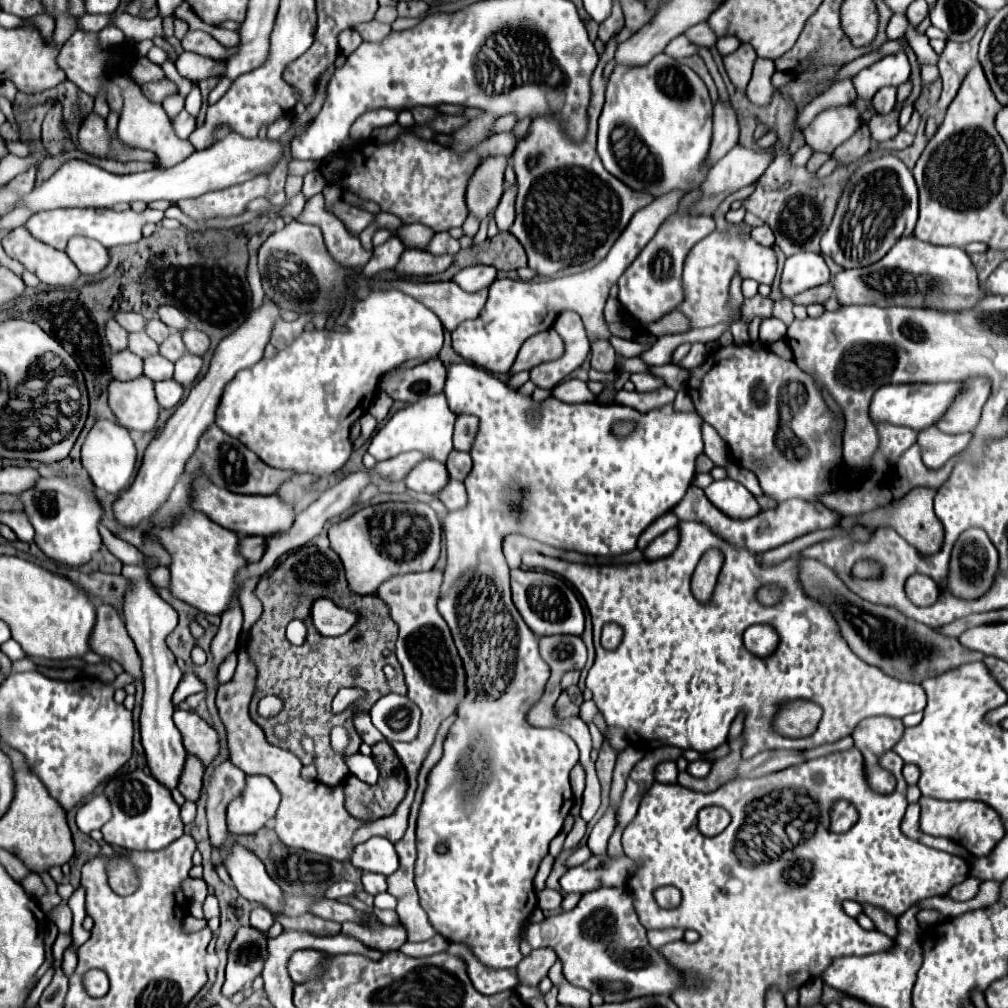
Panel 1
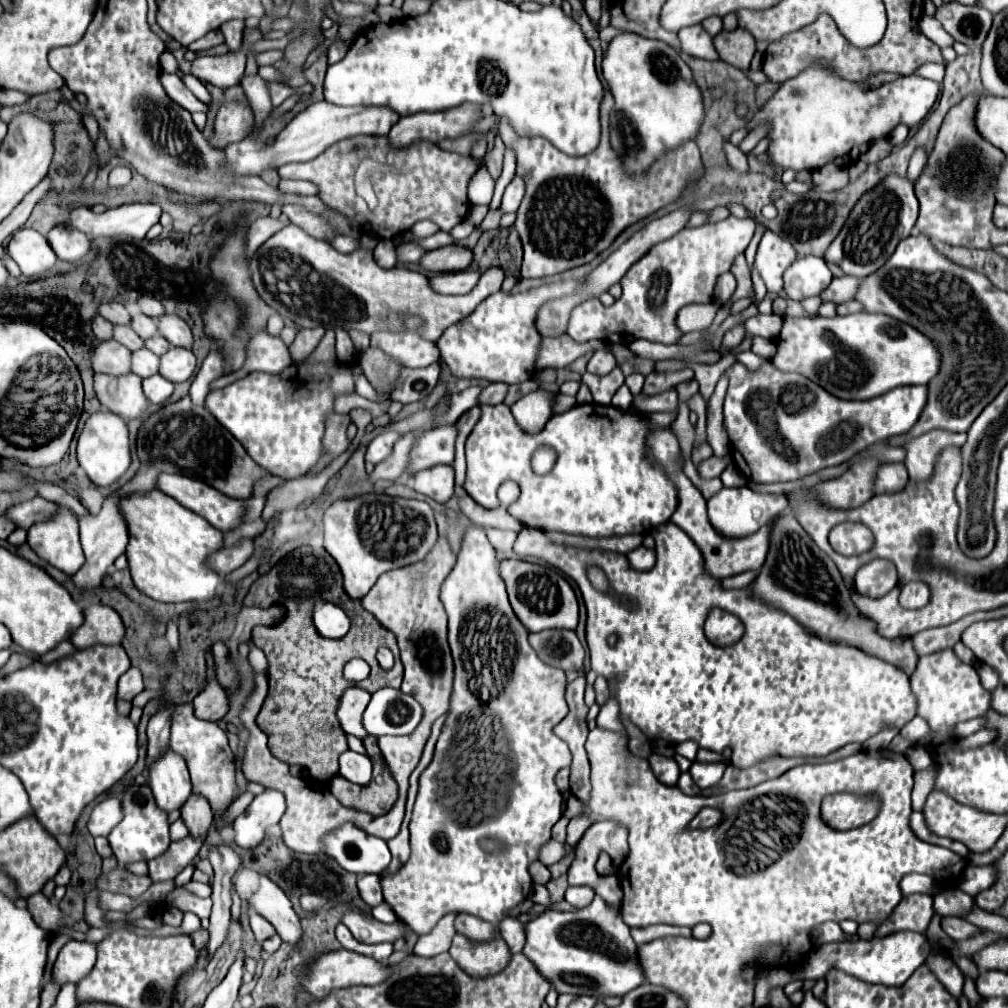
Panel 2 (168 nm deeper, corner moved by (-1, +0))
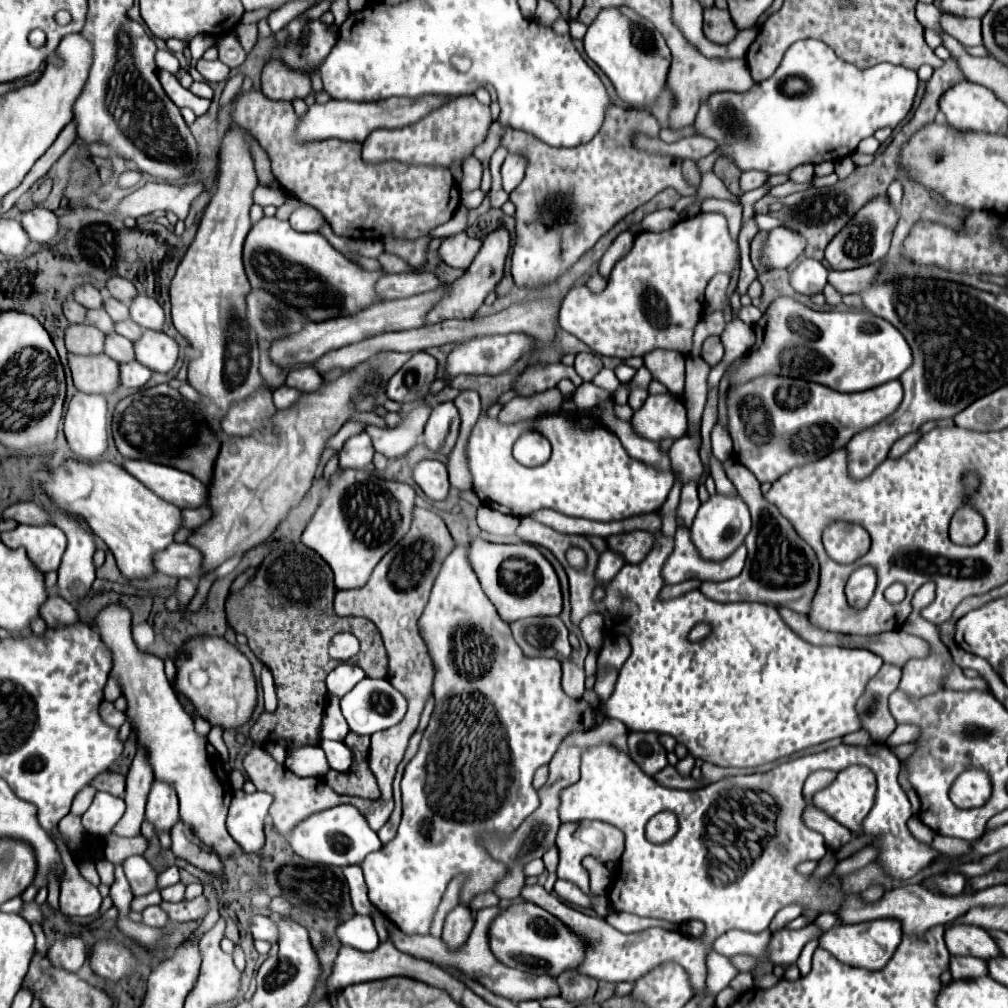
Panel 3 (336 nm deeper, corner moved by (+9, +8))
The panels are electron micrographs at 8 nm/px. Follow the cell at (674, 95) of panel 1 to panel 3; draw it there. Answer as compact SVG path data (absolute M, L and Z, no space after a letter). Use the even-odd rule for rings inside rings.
M606 8L588 26L584 36L586 56L610 78L616 94L634 108L648 108L666 86L670 50L662 34L630 8Z

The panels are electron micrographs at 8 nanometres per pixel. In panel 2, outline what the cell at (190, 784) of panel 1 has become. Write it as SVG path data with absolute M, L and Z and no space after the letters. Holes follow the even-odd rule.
M190 794L190 798L184 802L184 806L180 810L182 810L182 820L186 822L192 836L208 834L208 826L214 816L212 816L212 808L210 808L208 800L204 800L204 796Z

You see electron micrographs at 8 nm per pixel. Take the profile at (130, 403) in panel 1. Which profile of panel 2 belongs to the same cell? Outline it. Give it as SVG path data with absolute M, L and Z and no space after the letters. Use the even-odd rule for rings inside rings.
M96 374L94 388L96 388L98 400L102 402L102 406L122 416L126 422L136 420L136 418L142 420L146 416L146 408L150 406L150 400L144 396L140 376L136 374L128 374L128 376Z

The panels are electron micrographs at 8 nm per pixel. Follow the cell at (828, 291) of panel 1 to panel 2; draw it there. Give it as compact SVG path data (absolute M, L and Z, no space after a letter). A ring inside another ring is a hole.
M842 276L842 278L834 278L830 282L830 286L820 294L822 302L834 302L834 304L842 304L854 298L856 288L858 288L858 278L854 276Z

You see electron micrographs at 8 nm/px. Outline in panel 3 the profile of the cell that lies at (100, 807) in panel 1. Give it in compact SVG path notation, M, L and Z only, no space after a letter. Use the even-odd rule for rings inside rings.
M96 792L94 802L82 816L82 826L88 834L106 836L112 832L116 822L122 818L124 808L126 804L122 798L116 798L108 792Z

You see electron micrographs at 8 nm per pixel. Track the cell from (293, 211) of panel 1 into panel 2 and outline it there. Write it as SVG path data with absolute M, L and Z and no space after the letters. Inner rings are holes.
M334 236L334 238L330 238L328 242L330 242L336 250L340 250L340 252L352 252L352 250L358 248L358 240L354 240L354 238L350 238L350 236Z

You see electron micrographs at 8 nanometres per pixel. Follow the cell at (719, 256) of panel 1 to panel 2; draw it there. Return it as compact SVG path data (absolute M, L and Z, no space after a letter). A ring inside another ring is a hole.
M766 230L758 246L754 266L768 292L780 293L782 274L794 262L794 258L796 258L796 250L792 248L792 244L788 244L788 240L776 236L774 232Z

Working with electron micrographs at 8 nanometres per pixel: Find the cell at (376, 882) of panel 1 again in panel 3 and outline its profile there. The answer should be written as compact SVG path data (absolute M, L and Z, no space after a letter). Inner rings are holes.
M346 866L344 876L346 876L348 886L350 886L350 898L352 898L356 914L368 916L372 910L372 904L370 904L368 894L366 894L366 882L362 876L362 868L360 866Z

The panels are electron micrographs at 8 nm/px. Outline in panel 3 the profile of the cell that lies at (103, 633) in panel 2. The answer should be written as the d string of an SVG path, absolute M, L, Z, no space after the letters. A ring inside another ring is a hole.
M50 594L46 598L46 604L42 604L42 612L40 612L40 618L50 626L68 626L68 624L74 624L78 622L78 614L74 610L72 604L68 604L66 600L62 600L60 596L56 594Z

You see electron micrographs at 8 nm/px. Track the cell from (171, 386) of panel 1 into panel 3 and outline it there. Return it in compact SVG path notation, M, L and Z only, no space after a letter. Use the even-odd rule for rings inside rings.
M132 360L130 364L120 364L120 384L126 388L144 388L150 374L152 372L136 360Z

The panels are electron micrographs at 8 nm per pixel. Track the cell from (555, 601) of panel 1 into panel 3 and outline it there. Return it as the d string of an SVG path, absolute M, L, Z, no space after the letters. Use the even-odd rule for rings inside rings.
M472 538L470 566L474 568L482 590L488 600L500 612L502 620L516 622L530 616L558 616L562 612L560 582L552 564L542 556L542 552L532 544L492 544L482 538Z

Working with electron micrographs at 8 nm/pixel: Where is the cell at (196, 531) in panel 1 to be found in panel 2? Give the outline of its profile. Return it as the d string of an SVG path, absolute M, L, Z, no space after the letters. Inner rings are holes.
M160 490L122 500L122 510L130 532L126 550L128 566L140 592L158 602L172 604L210 602L218 596L218 586L224 584L224 576L208 566L208 558L224 546L224 534L220 530Z

